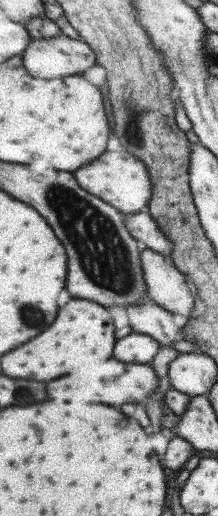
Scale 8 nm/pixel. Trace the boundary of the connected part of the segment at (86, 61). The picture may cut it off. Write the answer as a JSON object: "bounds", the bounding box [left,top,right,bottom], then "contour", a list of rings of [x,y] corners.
{"bounds":[22,35,96,79],"contour":[[[65,35],[45,40],[31,37],[22,61],[27,72],[43,79],[83,74],[96,65],[94,52],[85,41]]]}

